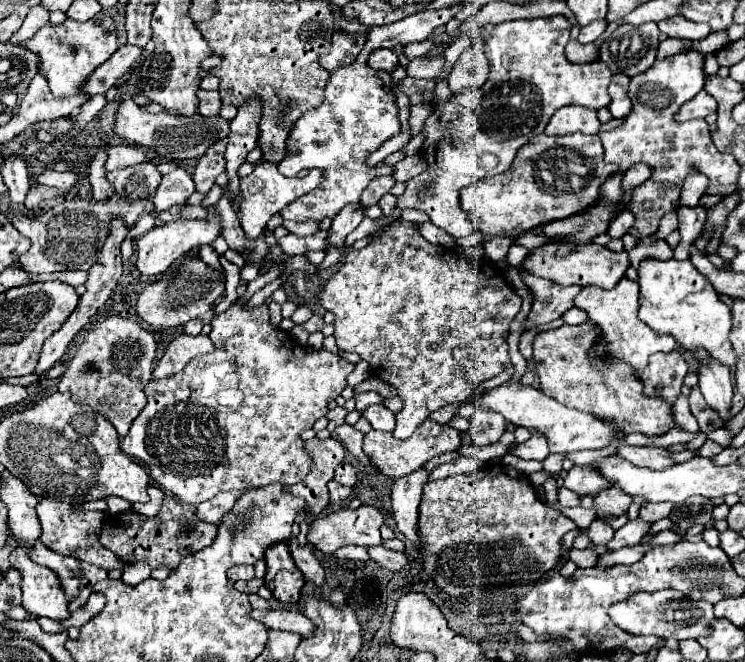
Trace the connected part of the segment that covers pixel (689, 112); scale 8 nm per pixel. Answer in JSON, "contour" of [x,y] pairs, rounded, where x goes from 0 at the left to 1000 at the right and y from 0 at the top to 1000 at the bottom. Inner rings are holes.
{"contour":[[[942,137],[929,153],[915,159],[915,165],[910,168],[910,180],[921,183],[921,180],[934,180],[934,177],[948,177],[948,174],[961,171],[961,168],[964,168],[961,150],[953,147],[948,137]]]}

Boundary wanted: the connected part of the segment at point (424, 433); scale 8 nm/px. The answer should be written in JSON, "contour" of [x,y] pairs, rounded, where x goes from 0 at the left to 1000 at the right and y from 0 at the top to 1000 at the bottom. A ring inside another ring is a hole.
{"contour":[[[572,633],[550,663],[532,663],[523,651],[497,651],[489,657],[489,684],[499,705],[505,705],[518,721],[542,721],[561,711],[572,696],[583,687],[593,687],[599,681],[612,681],[620,672],[617,654],[601,642],[588,642],[580,633]]]}

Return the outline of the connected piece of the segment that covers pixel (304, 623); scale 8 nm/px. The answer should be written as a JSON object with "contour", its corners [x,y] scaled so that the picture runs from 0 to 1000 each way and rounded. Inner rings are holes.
{"contour":[[[341,920],[336,926],[344,938],[352,938],[360,950],[370,953],[389,953],[389,956],[403,956],[405,962],[419,962],[421,959],[421,941],[405,929],[403,923],[389,923],[389,920],[365,920],[365,923],[346,923]]]}

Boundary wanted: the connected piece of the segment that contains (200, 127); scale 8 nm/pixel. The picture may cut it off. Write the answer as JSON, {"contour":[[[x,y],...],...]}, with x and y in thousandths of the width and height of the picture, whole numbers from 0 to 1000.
{"contour":[[[166,150],[158,159],[156,168],[156,183],[150,189],[150,201],[177,219],[188,222],[196,231],[207,231],[217,240],[258,240],[258,237],[271,237],[279,225],[282,216],[301,210],[309,201],[306,183],[298,177],[234,177],[228,171],[196,171],[185,165],[185,159],[177,150]]]}

